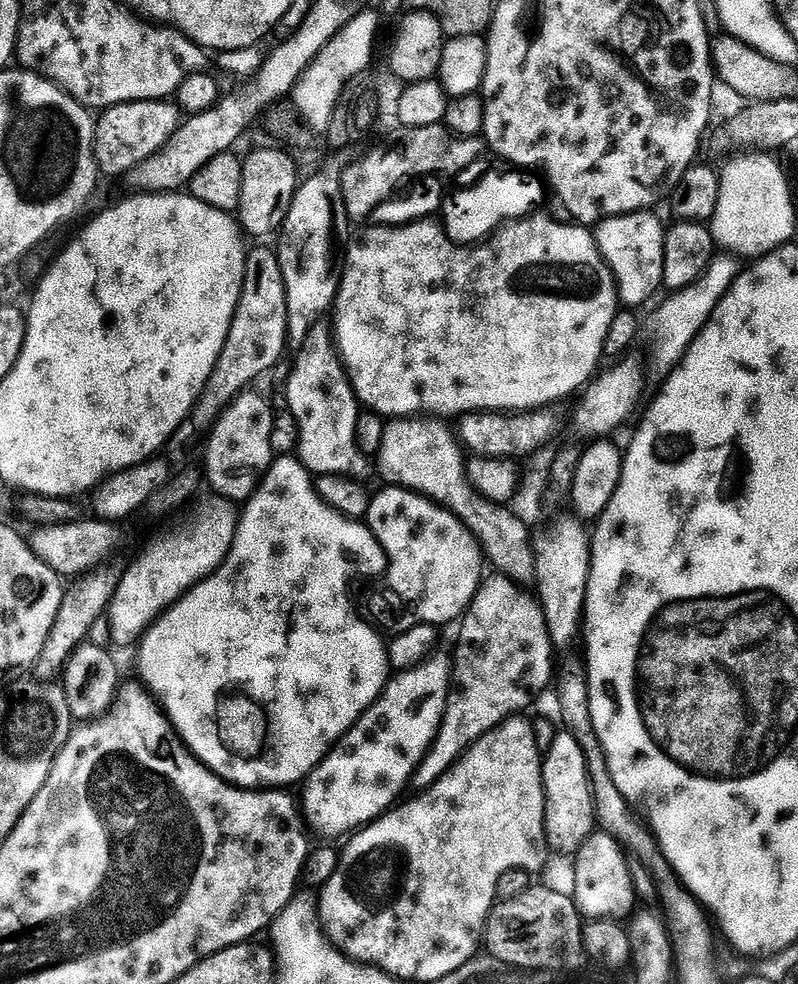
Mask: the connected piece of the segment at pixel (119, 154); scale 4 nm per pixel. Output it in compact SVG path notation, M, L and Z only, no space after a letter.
M135 100L133 104L119 104L107 109L99 117L96 128L96 160L100 163L101 173L105 177L124 176L127 172L128 175L135 173L136 169L152 156L160 155L171 142L172 136L179 131L181 123L181 109L175 103L163 100Z

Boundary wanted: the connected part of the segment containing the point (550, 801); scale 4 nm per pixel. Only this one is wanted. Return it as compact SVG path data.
M557 731L554 746L542 756L544 783L544 829L553 853L571 857L591 838L597 827L596 802L592 797L592 779L588 776L586 754L574 733Z

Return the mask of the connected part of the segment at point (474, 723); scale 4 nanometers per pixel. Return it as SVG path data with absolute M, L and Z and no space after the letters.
M492 574L481 583L476 596L472 599L470 617L476 623L476 628L468 628L460 636L460 650L456 653L454 662L454 676L460 680L460 689L451 693L448 708L444 712L444 723L440 726L440 735L436 737L435 744L428 749L420 767L410 784L414 789L425 790L434 786L445 776L450 769L450 762L456 762L452 756L456 744L452 744L452 738L474 738L476 741L493 732L498 725L504 724L510 719L519 717L532 704L532 699L547 686L552 680L552 639L546 626L544 610L535 599L526 596L521 585L515 584L508 576Z

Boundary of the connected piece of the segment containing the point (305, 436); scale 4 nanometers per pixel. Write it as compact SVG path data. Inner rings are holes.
M313 339L299 353L297 364L288 376L288 408L296 419L296 428L300 431L300 452L298 459L313 477L345 476L363 478L368 472L369 457L360 451L360 444L356 441L356 427L362 415L361 405L356 399L356 391L348 381L347 373L340 357L333 345L324 340Z

